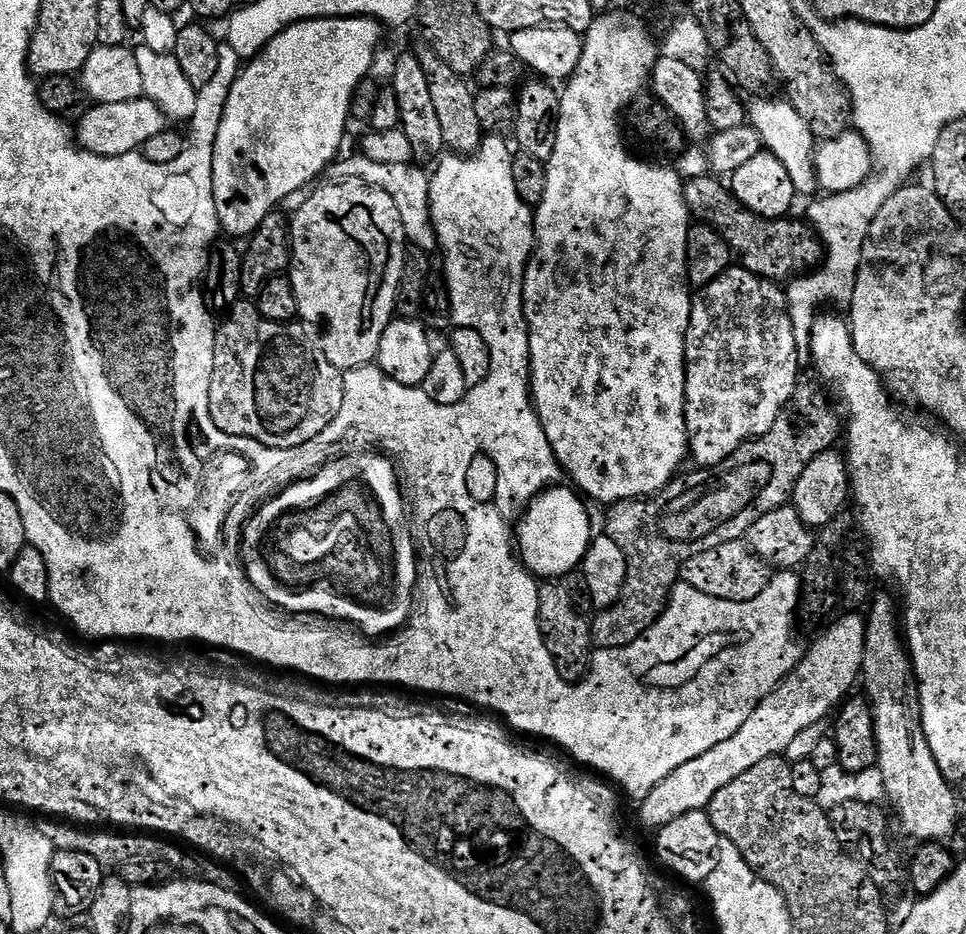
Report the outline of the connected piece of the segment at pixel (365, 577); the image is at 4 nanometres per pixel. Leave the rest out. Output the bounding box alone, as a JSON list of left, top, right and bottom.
[242,455,418,634]

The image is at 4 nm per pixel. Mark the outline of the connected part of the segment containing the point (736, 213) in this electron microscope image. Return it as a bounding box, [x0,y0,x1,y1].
[684,175,826,282]

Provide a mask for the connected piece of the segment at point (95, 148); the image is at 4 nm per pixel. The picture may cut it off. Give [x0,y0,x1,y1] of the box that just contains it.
[76,98,170,157]

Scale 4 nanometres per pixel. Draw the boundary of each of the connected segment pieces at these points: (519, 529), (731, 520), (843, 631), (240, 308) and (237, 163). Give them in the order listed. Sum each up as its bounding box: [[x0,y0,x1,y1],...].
[[514,487,594,578],[591,382,842,649],[639,614,866,830],[210,299,344,448],[214,16,380,237]]

